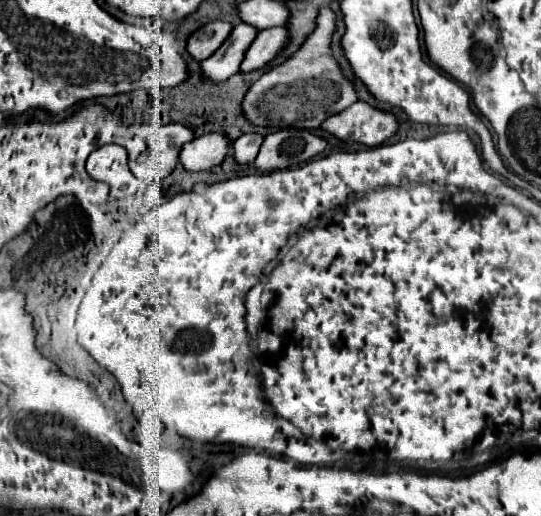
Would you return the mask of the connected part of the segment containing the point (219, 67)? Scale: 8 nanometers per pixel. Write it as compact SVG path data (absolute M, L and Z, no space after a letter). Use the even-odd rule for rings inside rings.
M243 23L235 25L223 45L209 59L201 61L203 77L211 83L221 83L227 81L231 75L239 73L243 51L251 45L251 39L255 39L255 31L257 29L245 27Z

